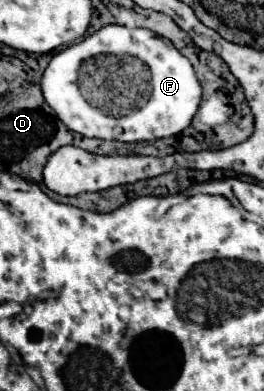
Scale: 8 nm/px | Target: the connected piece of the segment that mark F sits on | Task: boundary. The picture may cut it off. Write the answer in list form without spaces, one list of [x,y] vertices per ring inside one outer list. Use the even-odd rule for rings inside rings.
[[[105,25],[83,41],[55,53],[43,73],[41,87],[45,101],[71,131],[85,137],[115,139],[125,143],[153,141],[181,133],[191,123],[201,101],[201,83],[191,61],[181,55],[169,39],[155,35],[149,29],[129,29],[123,25]],[[95,55],[129,55],[139,61],[121,61],[121,57],[109,61]],[[87,59],[91,63],[99,59],[95,73],[85,75],[83,61]],[[141,92],[145,92],[142,95],[145,105],[141,105]],[[93,105],[99,109],[93,109]]]

